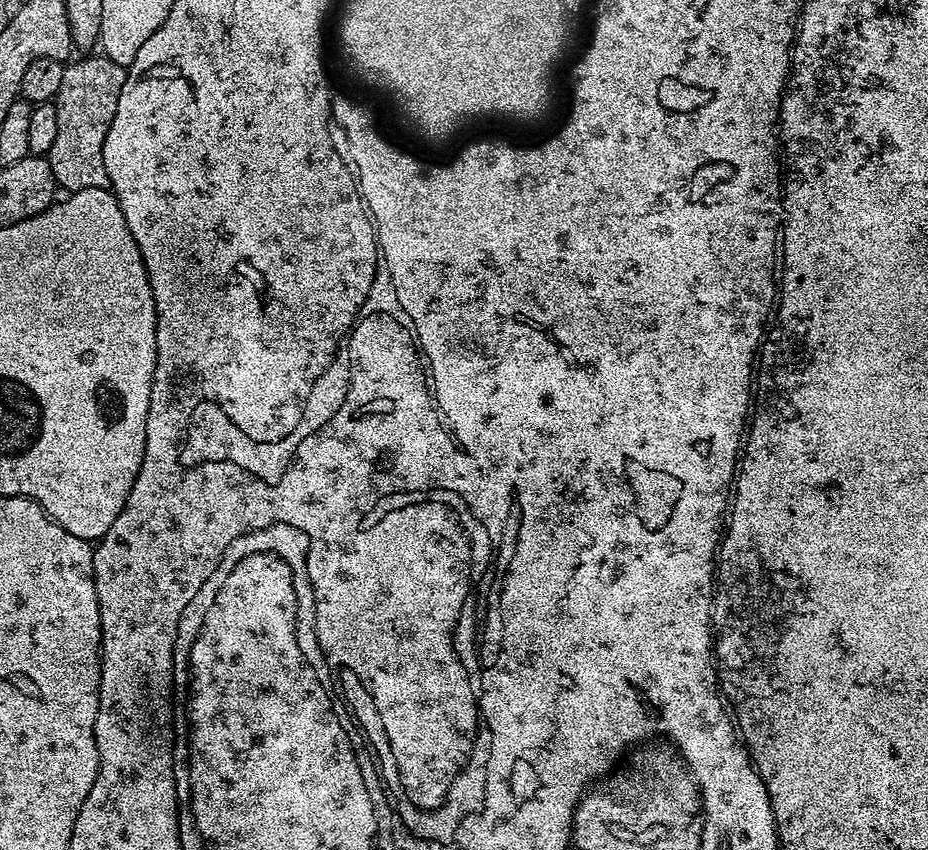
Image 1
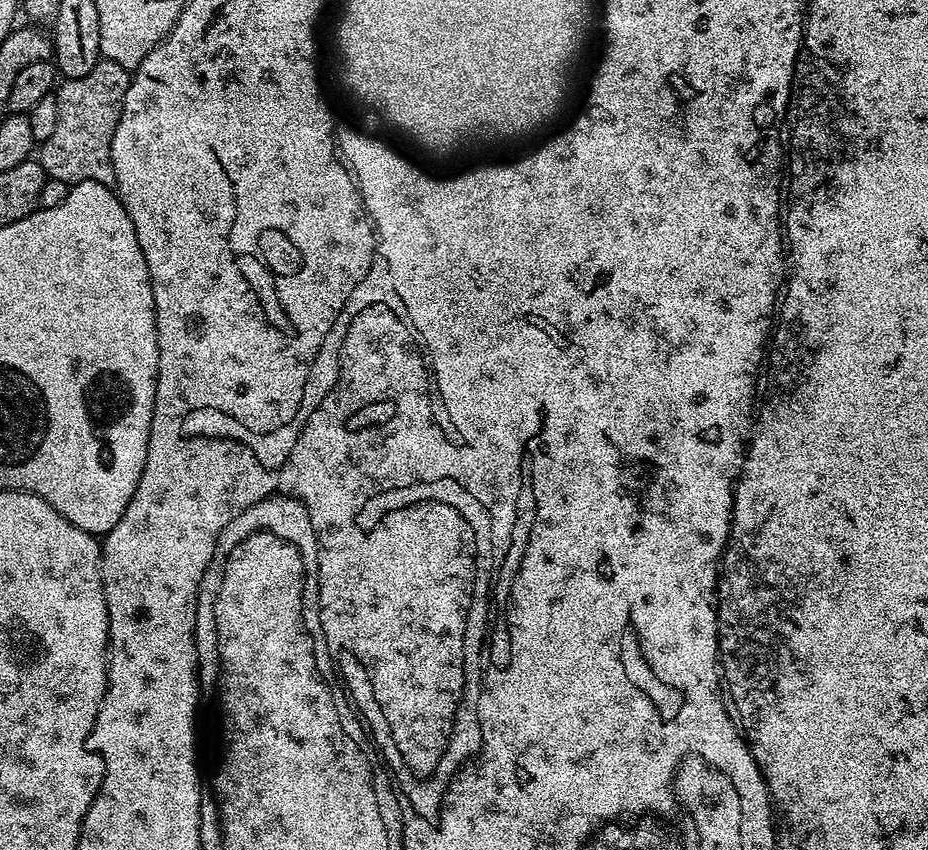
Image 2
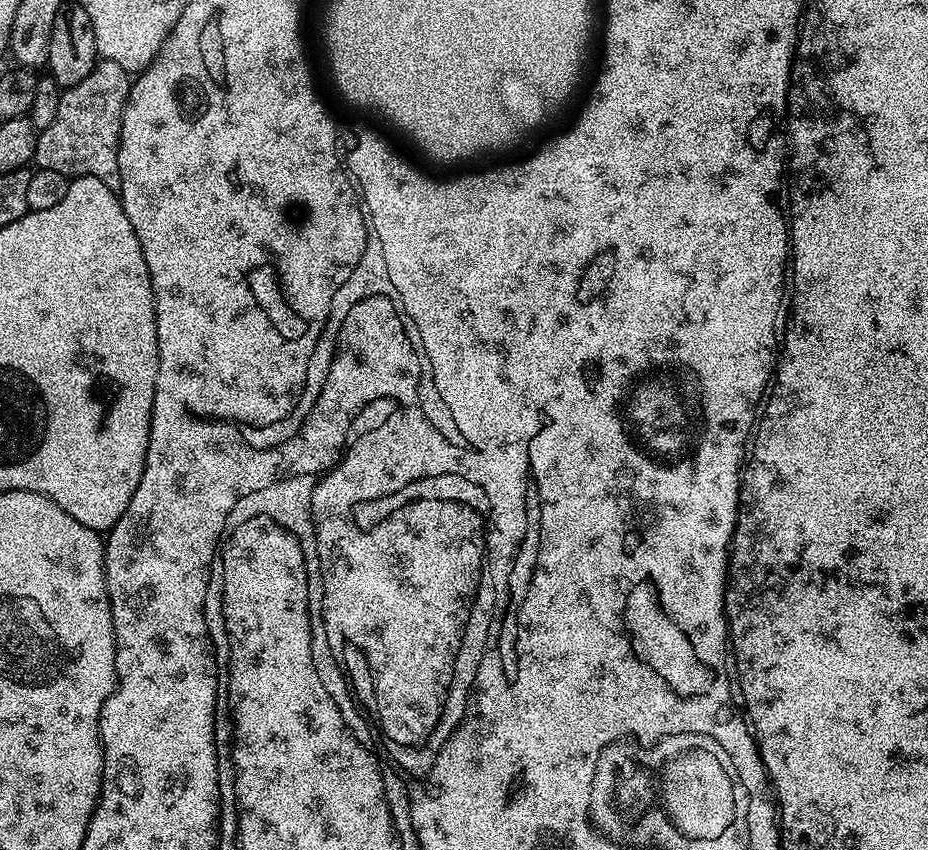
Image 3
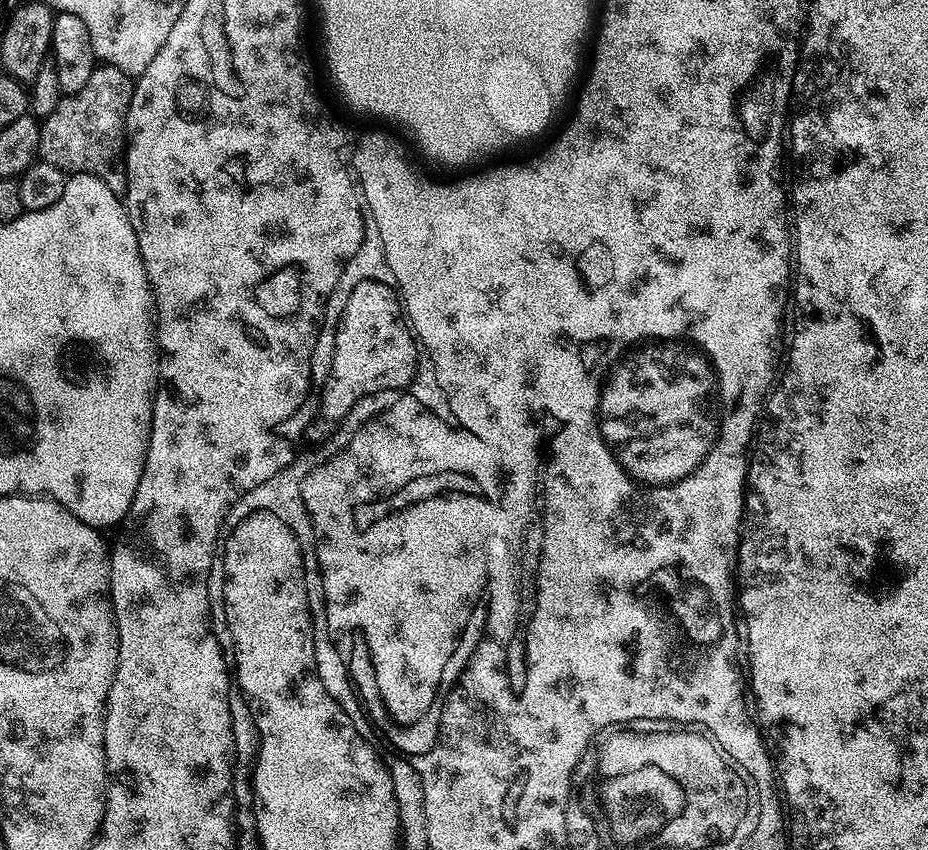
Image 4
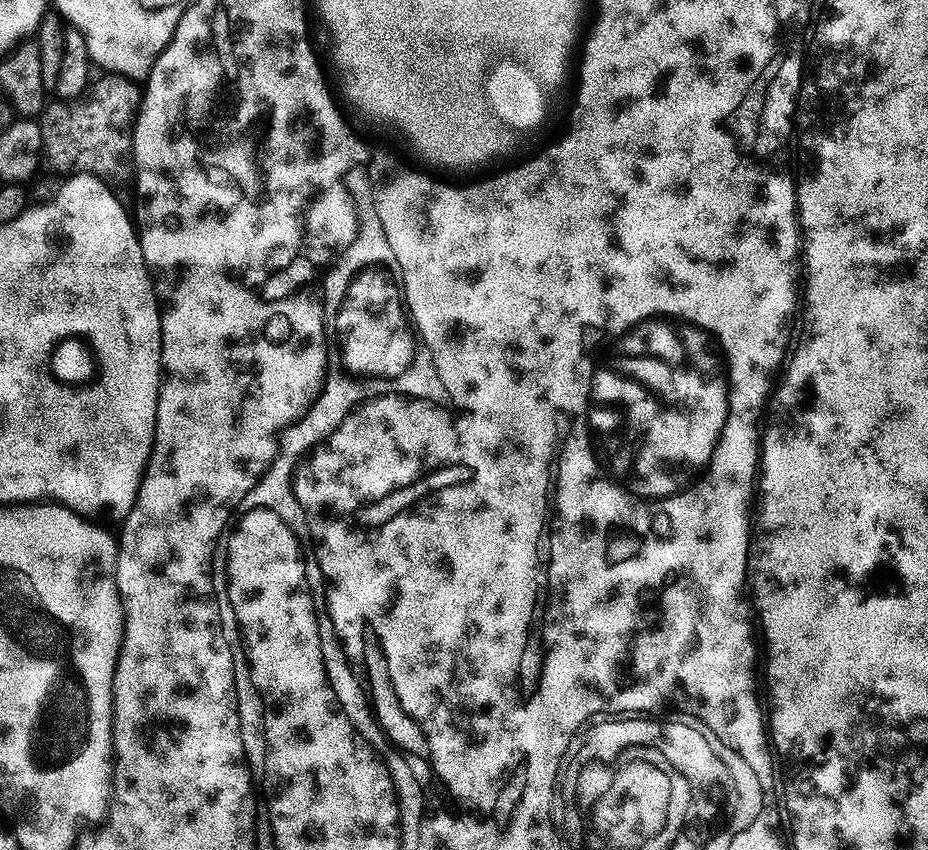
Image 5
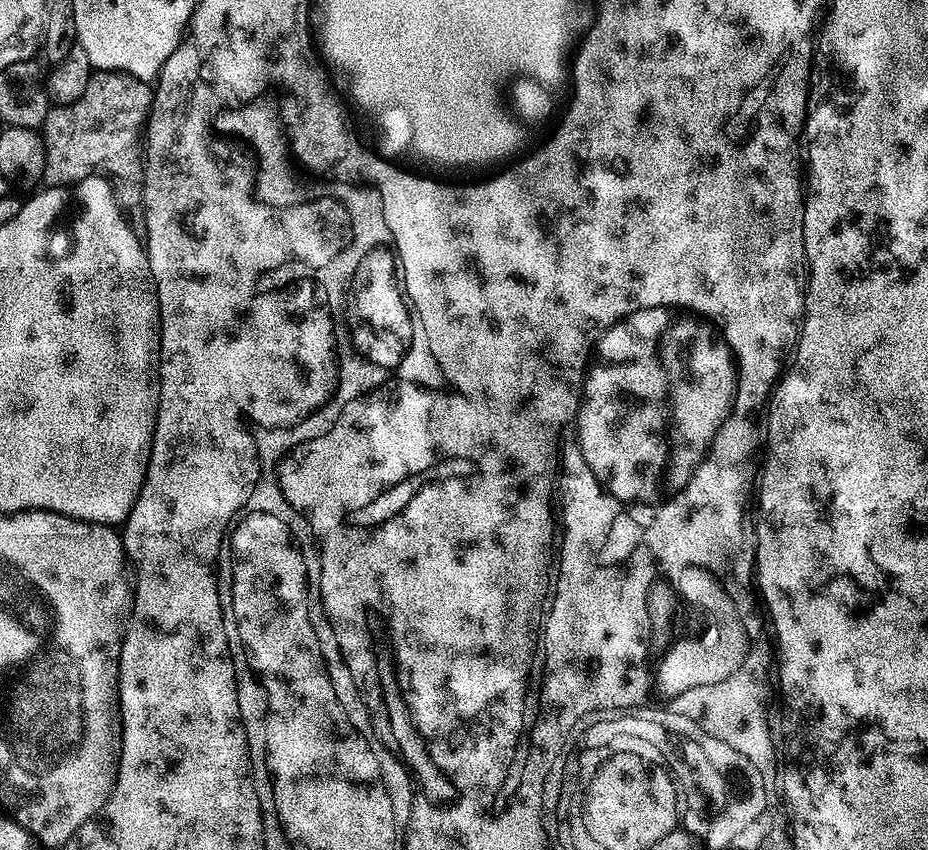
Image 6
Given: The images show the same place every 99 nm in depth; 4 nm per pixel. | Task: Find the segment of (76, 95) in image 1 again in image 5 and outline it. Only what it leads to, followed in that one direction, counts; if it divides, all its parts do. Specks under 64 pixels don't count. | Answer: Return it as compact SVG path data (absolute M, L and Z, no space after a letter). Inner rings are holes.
M100 74L77 100L52 102L38 117L44 143L43 159L56 172L98 176L105 182L129 179L132 125L140 110L142 88L127 76Z

